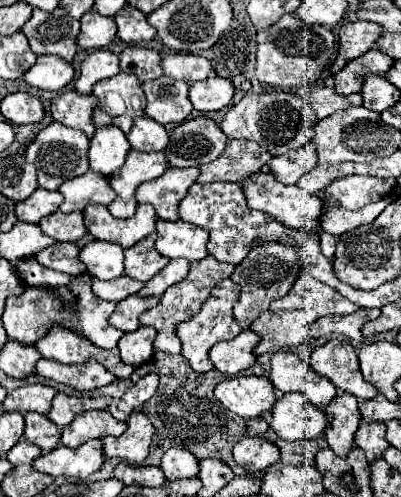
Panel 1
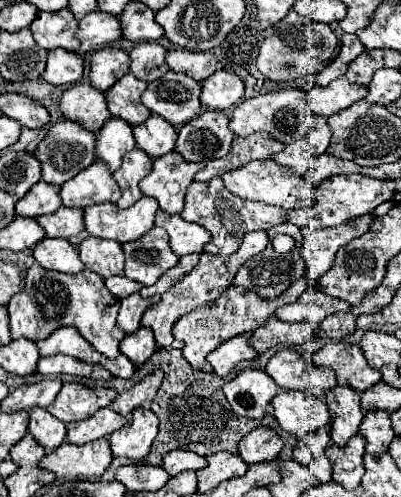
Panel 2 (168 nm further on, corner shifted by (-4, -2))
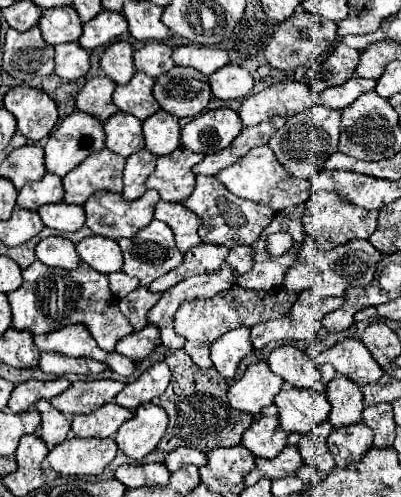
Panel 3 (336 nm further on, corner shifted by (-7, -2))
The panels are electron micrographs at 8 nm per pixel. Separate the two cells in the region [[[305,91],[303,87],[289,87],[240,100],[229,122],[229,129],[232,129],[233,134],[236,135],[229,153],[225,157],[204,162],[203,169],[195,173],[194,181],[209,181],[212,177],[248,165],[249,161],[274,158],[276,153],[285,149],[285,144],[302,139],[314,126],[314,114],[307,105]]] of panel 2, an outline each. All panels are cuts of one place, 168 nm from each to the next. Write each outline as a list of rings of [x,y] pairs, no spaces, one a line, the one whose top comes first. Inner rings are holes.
[[[289,87],[242,99],[239,104],[236,104],[229,122],[229,129],[232,129],[234,135],[240,135],[240,137],[267,132],[270,137],[283,144],[298,141],[314,126],[314,114],[307,105],[305,91],[306,89],[303,87]]]
[[[258,132],[248,137],[236,135],[229,153],[225,157],[204,162],[203,169],[195,173],[194,181],[209,181],[212,177],[221,176],[238,167],[248,165],[249,161],[274,158],[276,153],[280,153],[283,149],[285,144],[274,140],[267,132]]]

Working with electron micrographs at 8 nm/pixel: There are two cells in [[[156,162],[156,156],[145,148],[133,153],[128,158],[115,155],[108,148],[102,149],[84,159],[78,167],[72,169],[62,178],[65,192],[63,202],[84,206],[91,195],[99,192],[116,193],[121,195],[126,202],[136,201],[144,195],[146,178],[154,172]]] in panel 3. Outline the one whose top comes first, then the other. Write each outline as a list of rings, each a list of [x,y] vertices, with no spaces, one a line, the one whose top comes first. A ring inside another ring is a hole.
[[[108,148],[93,153],[62,178],[63,202],[83,205],[91,195],[123,192],[123,169],[126,158],[115,155]]]
[[[145,148],[126,158],[123,169],[123,192],[121,194],[124,201],[136,201],[144,195],[146,178],[154,172],[156,162],[156,156]]]

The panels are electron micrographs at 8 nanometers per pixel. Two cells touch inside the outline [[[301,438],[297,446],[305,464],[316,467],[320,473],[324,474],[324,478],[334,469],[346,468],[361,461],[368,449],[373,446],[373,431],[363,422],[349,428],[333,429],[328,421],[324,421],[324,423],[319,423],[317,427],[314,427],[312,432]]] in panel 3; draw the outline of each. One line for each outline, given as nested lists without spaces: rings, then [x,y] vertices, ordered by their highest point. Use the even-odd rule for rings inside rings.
[[[324,421],[314,427],[312,432],[301,437],[297,444],[305,464],[316,467],[320,473],[324,474],[324,478],[337,469],[336,462],[327,447],[327,440],[332,431],[332,425]]]
[[[363,422],[349,428],[333,429],[327,440],[337,468],[346,468],[361,461],[372,446],[373,431]]]

